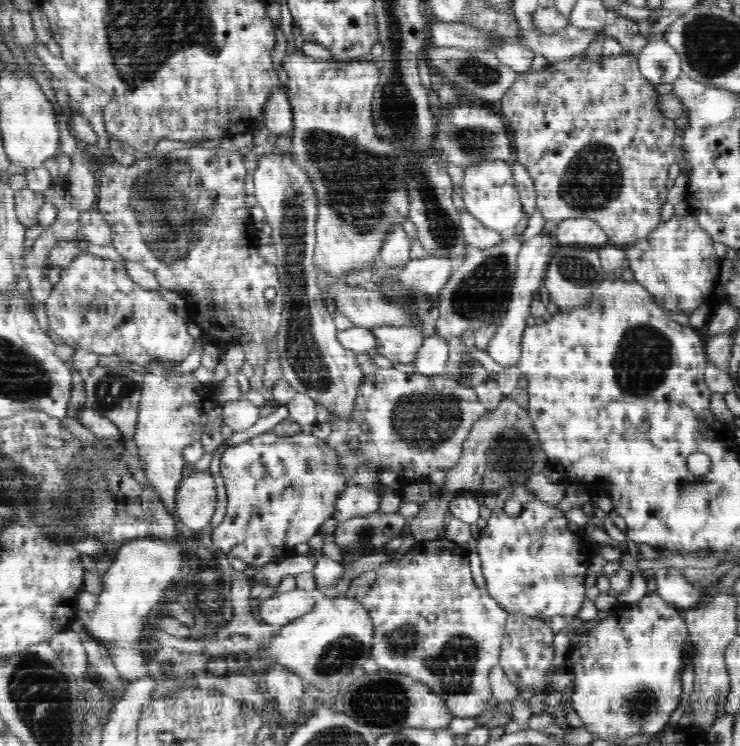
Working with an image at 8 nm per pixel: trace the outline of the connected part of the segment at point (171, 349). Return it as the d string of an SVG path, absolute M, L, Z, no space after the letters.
M89 253L80 254L72 264L61 268L60 280L44 303L50 330L58 334L62 342L75 349L92 351L98 356L120 356L122 360L142 366L174 365L187 358L195 342L188 333L186 318L177 314L174 306L158 291L142 288L131 279L122 263Z

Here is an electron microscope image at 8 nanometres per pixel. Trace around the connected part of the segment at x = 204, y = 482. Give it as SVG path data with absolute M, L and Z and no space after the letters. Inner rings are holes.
M209 471L185 473L178 485L175 513L179 519L195 532L210 524L216 508L216 483Z

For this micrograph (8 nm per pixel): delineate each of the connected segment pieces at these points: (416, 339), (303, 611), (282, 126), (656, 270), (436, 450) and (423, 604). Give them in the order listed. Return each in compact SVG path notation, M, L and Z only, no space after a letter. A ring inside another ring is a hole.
M384 325L369 328L375 336L376 350L394 363L414 362L423 343L420 325Z
M296 588L264 599L255 610L255 614L262 623L284 627L309 614L317 602L318 596L314 591Z
M276 87L263 106L267 130L277 138L293 130L292 107L285 88Z
M674 214L670 220L660 221L646 238L624 246L624 257L635 281L650 291L656 303L669 313L684 312L690 316L719 284L716 278L721 260L715 254L714 243L692 215Z
M392 366L365 375L349 417L331 412L331 433L324 441L342 455L340 473L346 475L348 485L354 484L354 474L367 466L376 476L382 472L398 474L396 488L402 493L404 486L420 482L424 475L454 468L472 425L486 411L473 388L456 382L448 374L409 375ZM350 438L357 438L357 447L348 443Z
M445 537L421 542L418 551L412 549L402 558L382 564L366 596L359 600L373 626L370 656L380 669L420 681L440 696L453 717L476 717L489 708L488 700L493 697L489 673L499 665L509 613L486 587L476 586L468 554L461 545Z

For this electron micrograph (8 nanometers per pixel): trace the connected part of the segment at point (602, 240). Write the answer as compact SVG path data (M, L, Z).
M566 218L556 226L560 245L580 245L585 248L599 248L609 243L607 234L595 219Z

